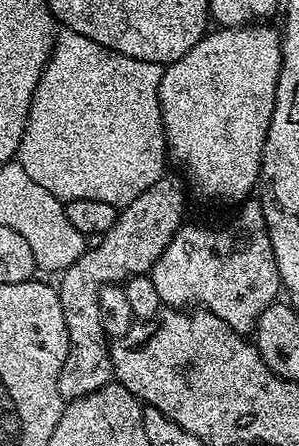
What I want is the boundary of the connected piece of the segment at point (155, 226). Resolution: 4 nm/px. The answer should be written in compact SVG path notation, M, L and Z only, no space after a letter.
M171 175L159 177L153 185L146 187L146 191L142 191L142 195L138 195L138 199L134 199L134 203L117 212L114 227L93 244L97 244L93 249L92 246L85 248L77 261L59 274L58 292L62 315L66 319L68 354L58 375L58 391L65 402L90 395L113 380L110 341L104 336L98 319L98 291L107 285L119 285L130 277L151 274L154 263L158 263L162 251L166 251L170 239L174 239L185 220L185 182L181 181Z

